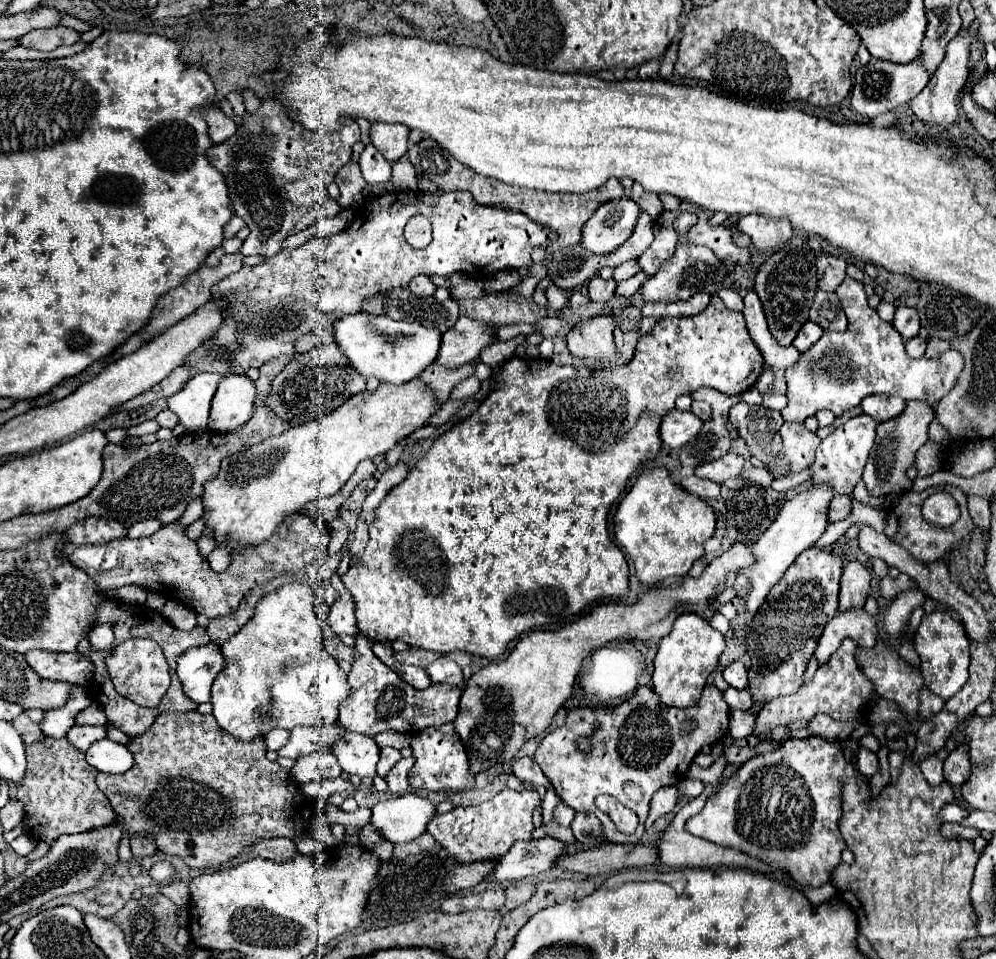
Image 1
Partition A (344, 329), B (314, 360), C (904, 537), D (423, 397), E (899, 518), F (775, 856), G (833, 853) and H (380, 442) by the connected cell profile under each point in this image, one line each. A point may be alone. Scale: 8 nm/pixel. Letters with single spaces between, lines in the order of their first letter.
A
B
C E
D H
F G

